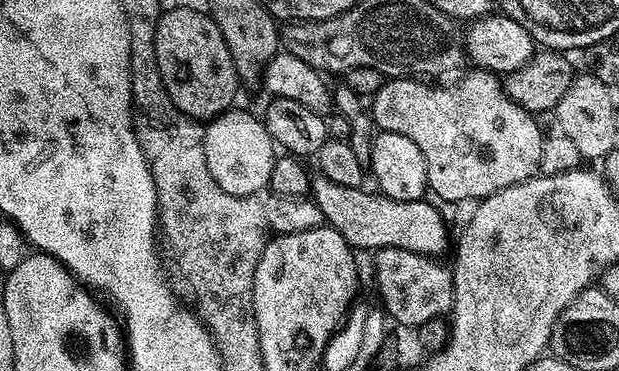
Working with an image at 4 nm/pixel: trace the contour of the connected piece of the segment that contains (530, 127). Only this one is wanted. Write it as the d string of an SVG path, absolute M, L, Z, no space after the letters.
M473 69L470 75L462 74L458 83L453 83L450 87L432 87L432 82L422 81L420 78L412 79L394 79L390 78L385 81L381 88L371 96L371 116L373 126L377 131L390 131L391 133L403 133L403 137L407 137L411 141L415 141L415 145L419 145L419 153L423 153L423 161L427 161L427 181L429 182L428 190L433 191L441 199L446 199L449 203L465 203L468 199L472 201L480 201L486 199L491 193L495 193L499 189L507 189L516 183L522 183L524 179L532 179L538 174L541 165L541 140L543 131L537 128L537 123L530 112L525 111L519 105L515 105L515 101L511 101L509 95L506 95L502 80L498 78L494 72L484 69Z

